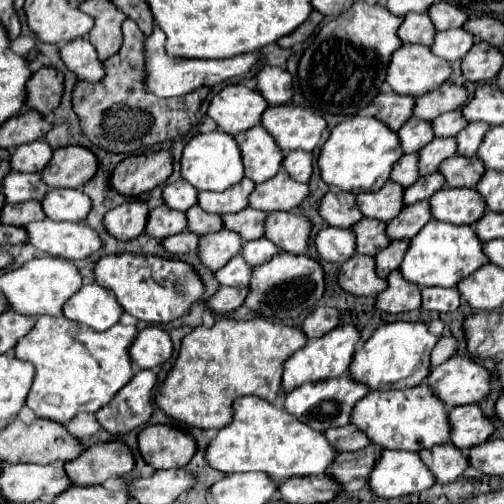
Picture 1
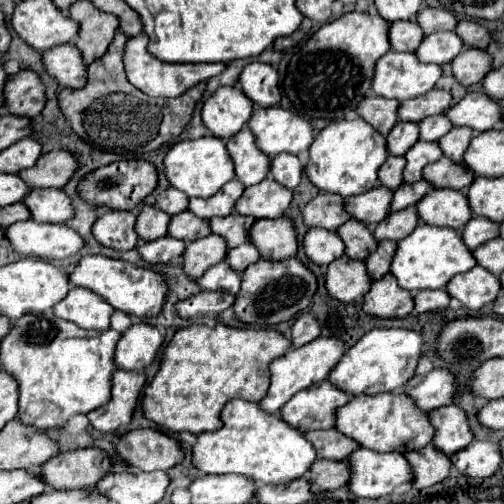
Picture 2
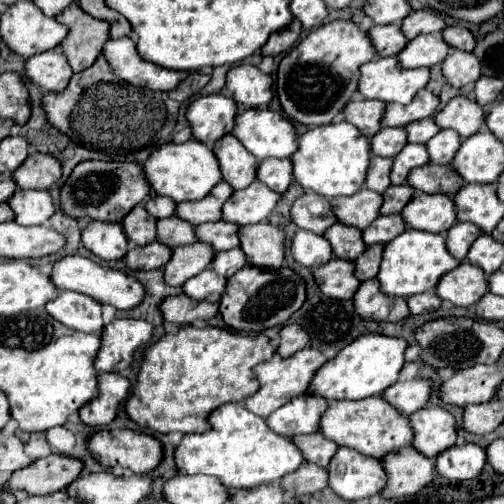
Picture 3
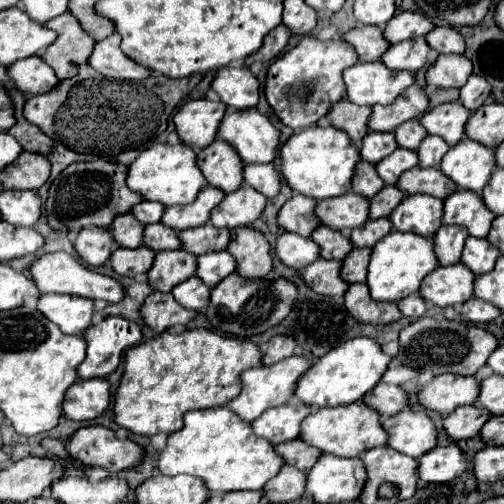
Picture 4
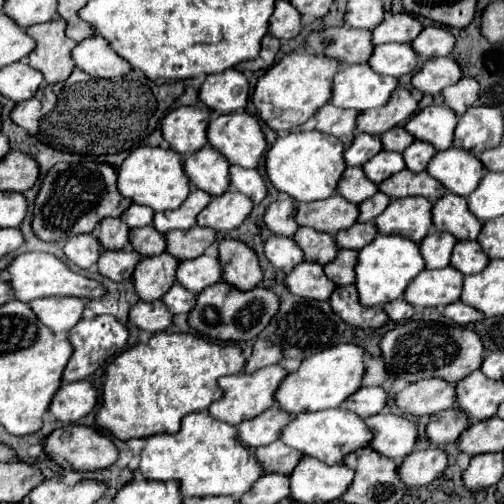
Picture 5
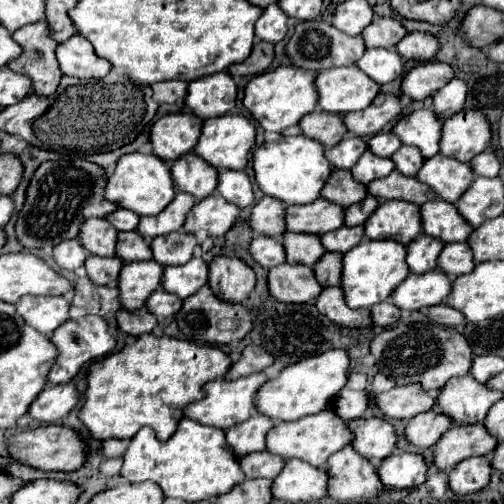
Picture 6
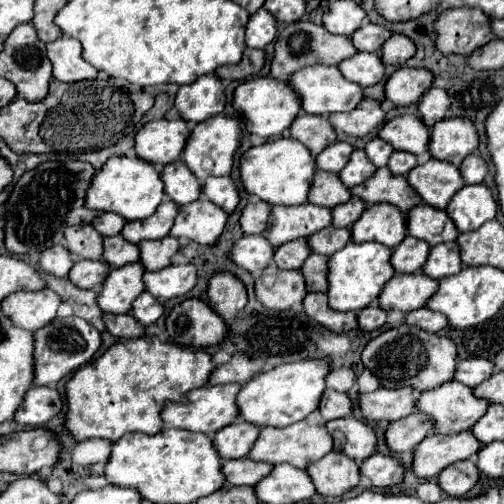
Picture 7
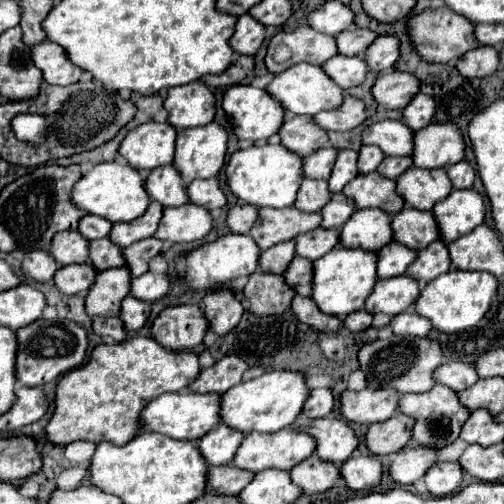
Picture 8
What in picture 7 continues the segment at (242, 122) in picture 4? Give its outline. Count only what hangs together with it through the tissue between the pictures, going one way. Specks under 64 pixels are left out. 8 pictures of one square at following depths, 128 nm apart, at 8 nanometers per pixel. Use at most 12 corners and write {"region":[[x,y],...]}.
{"region":[[240,122],[196,124],[182,158],[202,184],[232,172]]}

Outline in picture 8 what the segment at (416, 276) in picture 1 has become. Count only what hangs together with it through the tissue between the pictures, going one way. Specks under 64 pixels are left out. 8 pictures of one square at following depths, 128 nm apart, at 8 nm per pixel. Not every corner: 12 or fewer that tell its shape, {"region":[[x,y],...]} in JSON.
{"region":[[336,246],[314,262],[312,300],[344,318],[378,280],[378,252]]}

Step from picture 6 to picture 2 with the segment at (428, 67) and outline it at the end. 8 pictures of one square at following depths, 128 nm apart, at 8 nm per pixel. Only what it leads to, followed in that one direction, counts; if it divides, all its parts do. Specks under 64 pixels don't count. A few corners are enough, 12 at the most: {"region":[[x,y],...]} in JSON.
{"region":[[464,48],[452,60],[462,86],[484,80],[492,70],[486,50]]}

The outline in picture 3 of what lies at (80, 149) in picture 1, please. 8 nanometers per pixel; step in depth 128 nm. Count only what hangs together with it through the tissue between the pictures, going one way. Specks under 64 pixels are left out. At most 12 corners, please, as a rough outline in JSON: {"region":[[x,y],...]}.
{"region":[[34,152],[12,174],[22,190],[48,190],[62,164]]}

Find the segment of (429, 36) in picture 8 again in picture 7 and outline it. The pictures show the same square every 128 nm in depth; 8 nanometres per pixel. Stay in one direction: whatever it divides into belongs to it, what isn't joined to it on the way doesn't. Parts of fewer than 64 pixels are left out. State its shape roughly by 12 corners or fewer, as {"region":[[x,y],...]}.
{"region":[[480,8],[438,16],[436,46],[472,54],[488,44],[492,18]]}

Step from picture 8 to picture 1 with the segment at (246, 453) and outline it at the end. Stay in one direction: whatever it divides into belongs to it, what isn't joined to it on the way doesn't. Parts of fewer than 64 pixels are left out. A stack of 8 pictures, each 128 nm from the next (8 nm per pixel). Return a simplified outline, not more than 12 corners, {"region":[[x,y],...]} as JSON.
{"region":[[428,384],[368,392],[350,422],[374,444],[418,452],[450,442]]}

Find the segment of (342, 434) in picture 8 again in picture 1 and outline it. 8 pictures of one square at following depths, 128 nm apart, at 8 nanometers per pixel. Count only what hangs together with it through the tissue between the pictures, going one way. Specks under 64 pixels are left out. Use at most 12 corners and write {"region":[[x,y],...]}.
{"region":[[478,404],[452,408],[452,444],[468,450],[496,430]]}

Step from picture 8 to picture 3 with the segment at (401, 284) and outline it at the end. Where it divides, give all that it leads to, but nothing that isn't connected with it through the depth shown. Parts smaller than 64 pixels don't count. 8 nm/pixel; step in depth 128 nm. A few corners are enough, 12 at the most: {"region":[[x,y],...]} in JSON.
{"region":[[462,262],[436,294],[472,306],[488,292],[480,266]]}

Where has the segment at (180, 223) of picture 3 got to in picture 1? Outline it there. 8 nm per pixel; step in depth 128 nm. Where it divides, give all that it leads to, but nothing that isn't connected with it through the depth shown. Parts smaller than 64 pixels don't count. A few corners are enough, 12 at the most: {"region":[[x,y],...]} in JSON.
{"region":[[200,206],[186,212],[188,230],[200,236],[224,228],[220,214]]}

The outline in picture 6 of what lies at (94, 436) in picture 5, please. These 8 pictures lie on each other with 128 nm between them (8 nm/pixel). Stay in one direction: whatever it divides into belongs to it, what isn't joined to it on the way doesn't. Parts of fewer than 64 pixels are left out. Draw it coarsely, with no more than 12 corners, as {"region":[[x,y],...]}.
{"region":[[62,424],[12,436],[14,460],[40,470],[78,470],[86,440]]}

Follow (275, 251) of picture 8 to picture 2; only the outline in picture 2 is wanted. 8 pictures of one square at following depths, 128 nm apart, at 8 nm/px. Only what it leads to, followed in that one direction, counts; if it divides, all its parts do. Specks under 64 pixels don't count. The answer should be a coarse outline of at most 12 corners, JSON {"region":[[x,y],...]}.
{"region":[[352,218],[336,232],[346,254],[366,260],[376,250],[370,228]]}

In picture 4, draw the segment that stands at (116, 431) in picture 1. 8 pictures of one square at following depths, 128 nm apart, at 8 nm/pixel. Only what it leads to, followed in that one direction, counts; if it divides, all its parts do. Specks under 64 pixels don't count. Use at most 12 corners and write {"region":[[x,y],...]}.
{"region":[[106,378],[78,380],[66,394],[64,414],[86,422],[110,404]]}

